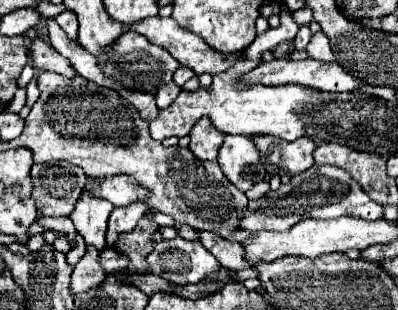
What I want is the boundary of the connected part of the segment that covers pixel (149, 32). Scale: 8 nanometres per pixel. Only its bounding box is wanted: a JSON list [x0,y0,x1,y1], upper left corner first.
[129,17,245,75]

